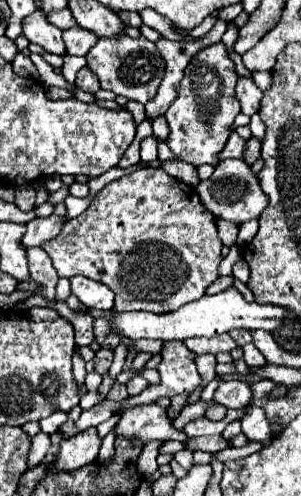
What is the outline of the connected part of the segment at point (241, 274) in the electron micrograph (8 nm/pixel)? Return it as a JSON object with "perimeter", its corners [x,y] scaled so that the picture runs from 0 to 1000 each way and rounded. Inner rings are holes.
{"perimeter":[[[807,522],[787,528],[771,542],[771,552],[781,560],[807,571],[821,571],[831,558],[831,542],[817,526]]]}

